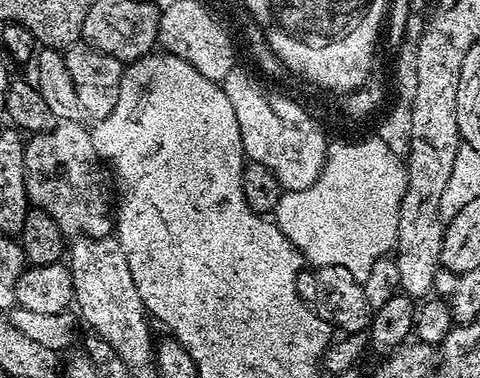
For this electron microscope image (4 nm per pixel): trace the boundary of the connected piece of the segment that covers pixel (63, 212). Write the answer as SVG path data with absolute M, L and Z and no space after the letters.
M60 122L56 127L48 132L35 133L26 143L26 194L28 202L32 208L40 208L46 214L50 214L50 218L54 218L54 222L58 222L58 226L64 231L65 237L75 238L81 234L90 238L102 239L111 237L114 232L114 192L110 187L110 176L106 171L105 165L102 163L100 156L94 150L94 142L92 141L91 131L87 127L83 128L80 122Z

